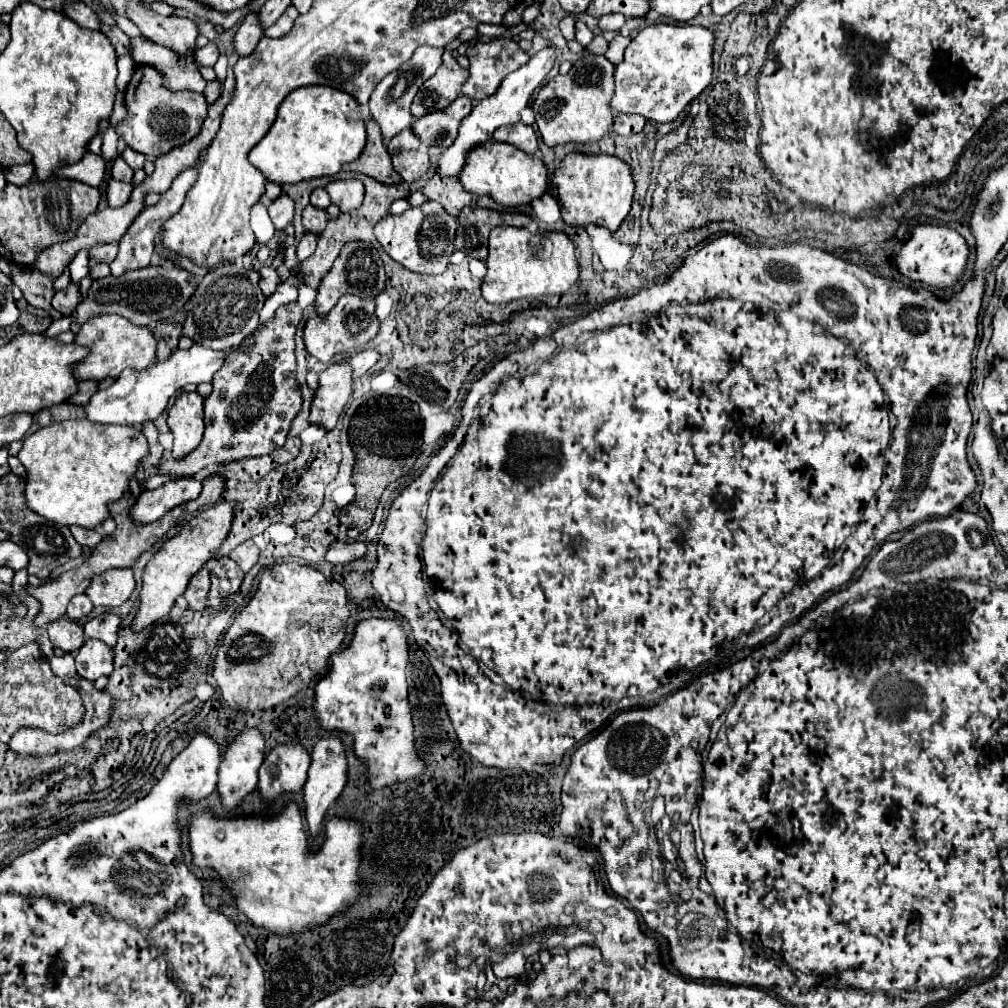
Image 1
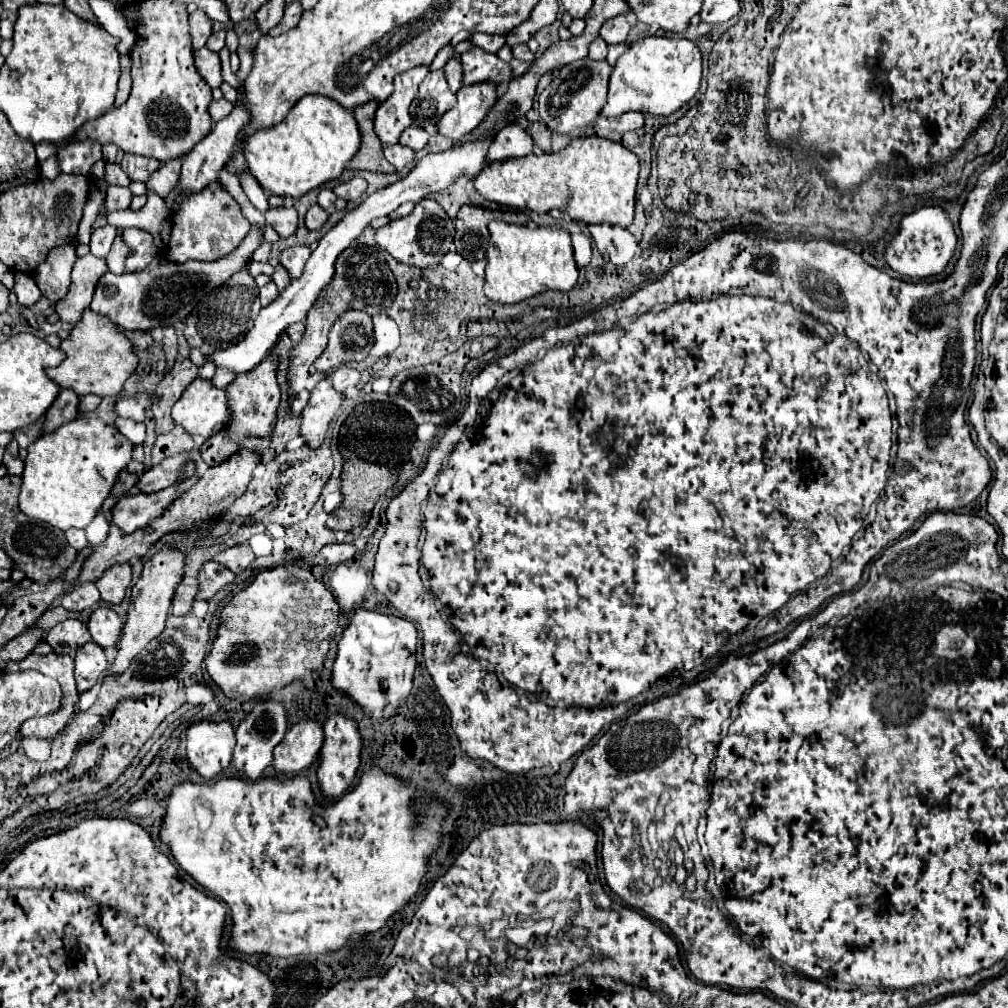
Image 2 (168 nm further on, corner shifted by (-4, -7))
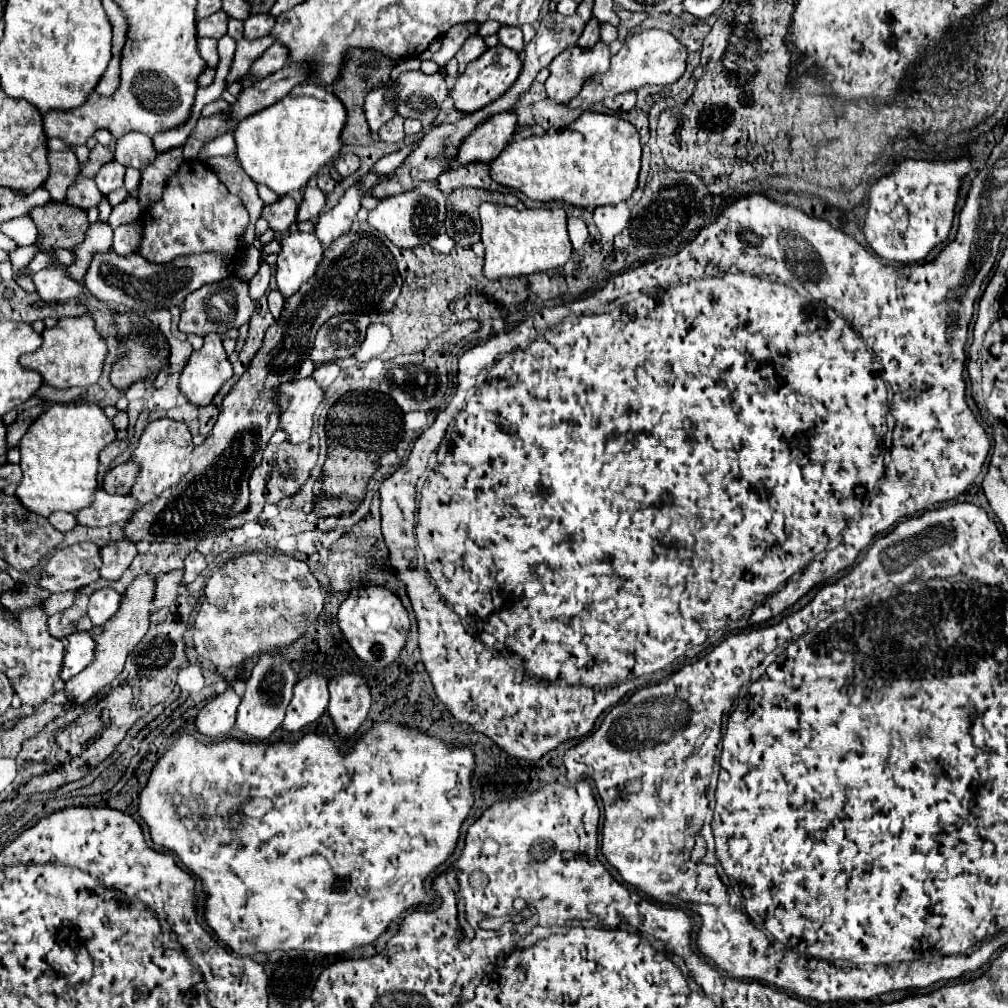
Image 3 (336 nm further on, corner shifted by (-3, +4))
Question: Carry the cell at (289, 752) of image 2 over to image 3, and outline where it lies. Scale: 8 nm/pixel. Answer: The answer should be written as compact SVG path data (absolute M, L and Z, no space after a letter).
M309 674L301 678L293 688L293 698L291 704L287 706L283 728L289 732L305 728L325 712L327 702L329 702L329 692L325 676Z

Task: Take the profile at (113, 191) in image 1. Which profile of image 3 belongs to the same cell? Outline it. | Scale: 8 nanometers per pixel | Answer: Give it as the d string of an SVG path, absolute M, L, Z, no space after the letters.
M111 160L111 164L103 164L103 168L97 172L95 182L103 194L109 194L123 186L123 176L125 176L125 166L119 164L117 160Z

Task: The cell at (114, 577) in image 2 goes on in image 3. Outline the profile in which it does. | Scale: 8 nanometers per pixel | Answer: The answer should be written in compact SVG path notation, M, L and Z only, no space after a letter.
M117 540L109 542L101 548L101 576L107 580L117 580L131 564L131 560L137 556L135 544L131 540Z

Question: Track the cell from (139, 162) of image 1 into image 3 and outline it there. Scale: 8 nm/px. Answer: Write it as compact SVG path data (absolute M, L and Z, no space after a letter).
M129 132L127 136L117 140L117 148L113 156L123 166L133 166L137 170L143 170L155 160L157 152L149 136L143 136L141 132Z

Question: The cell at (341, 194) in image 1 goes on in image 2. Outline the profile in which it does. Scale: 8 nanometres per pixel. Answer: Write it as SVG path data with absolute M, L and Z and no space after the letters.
M352 177L334 187L334 193L346 201L358 201L364 191L366 191L366 183L362 177Z

